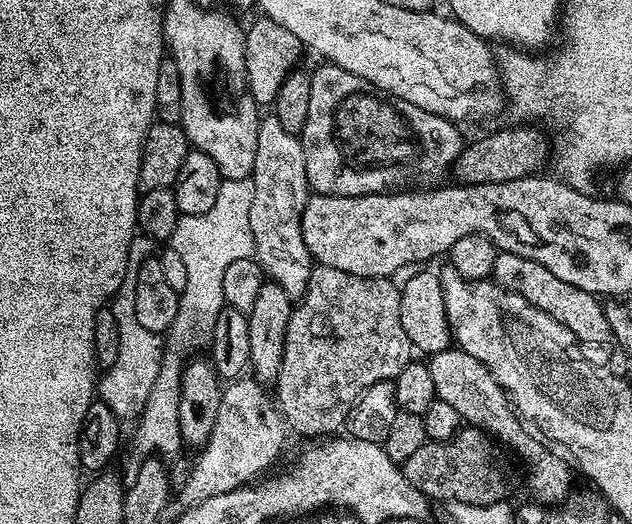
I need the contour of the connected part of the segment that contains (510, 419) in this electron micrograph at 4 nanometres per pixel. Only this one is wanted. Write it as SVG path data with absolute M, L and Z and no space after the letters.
M451 347L439 353L429 354L428 366L435 384L435 398L444 400L453 407L456 415L460 415L467 426L483 429L495 441L505 446L515 458L518 456L522 460L522 465L526 468L526 485L530 488L531 495L534 496L531 498L537 504L560 505L567 497L571 496L571 462L565 456L555 452L553 448L543 444L527 428L514 406L511 405L509 397L500 387L500 383L496 383L496 379L492 379L488 367L484 367L484 363L480 363L478 359L472 359L472 355L468 355L468 351Z

